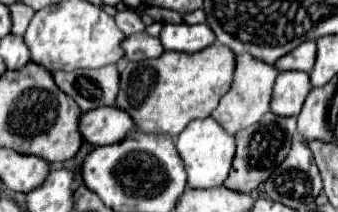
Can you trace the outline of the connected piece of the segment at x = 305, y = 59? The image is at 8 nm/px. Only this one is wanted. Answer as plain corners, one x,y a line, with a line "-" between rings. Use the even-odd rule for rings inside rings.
306,41
302,43
298,49
294,49
294,53
288,53
286,57
276,61
276,69
284,71
284,69
298,69
298,71
306,71
310,73
310,69
314,67
314,41

